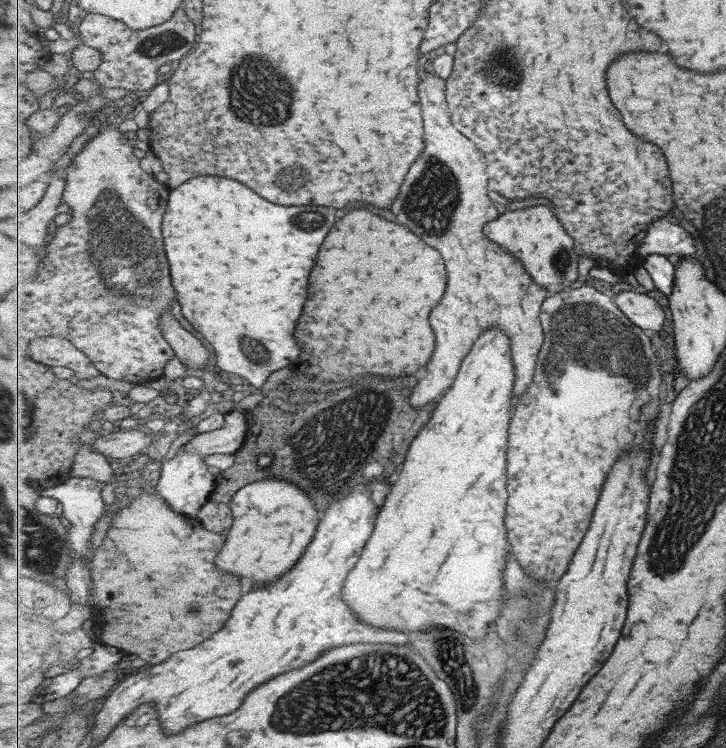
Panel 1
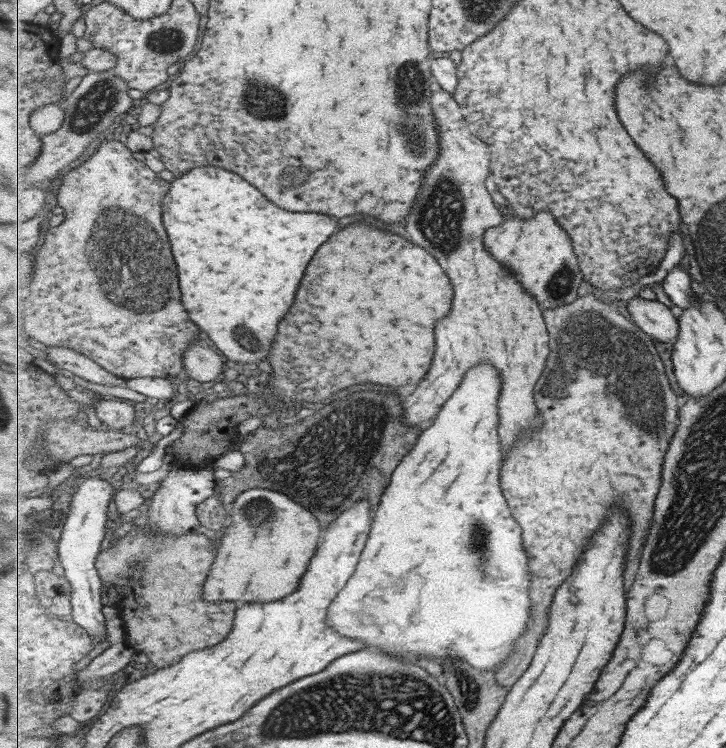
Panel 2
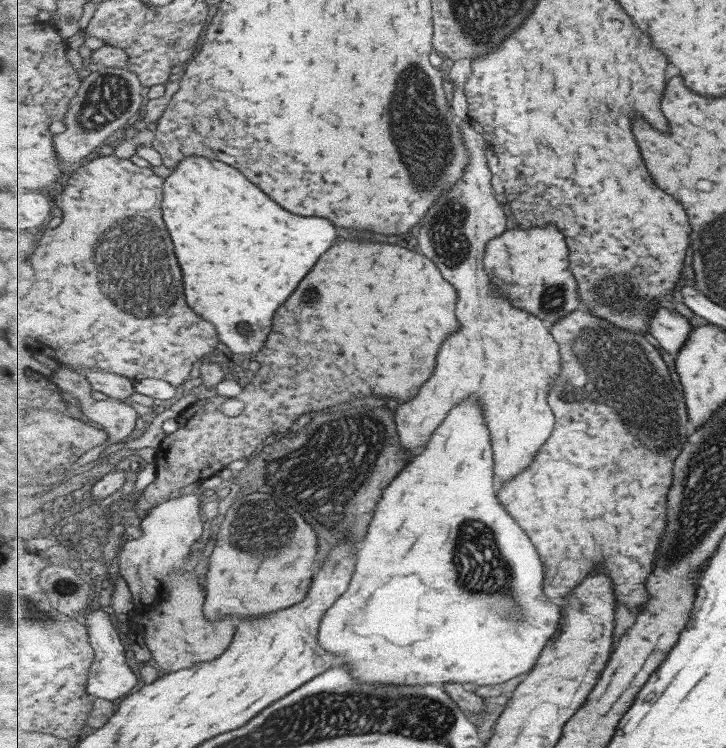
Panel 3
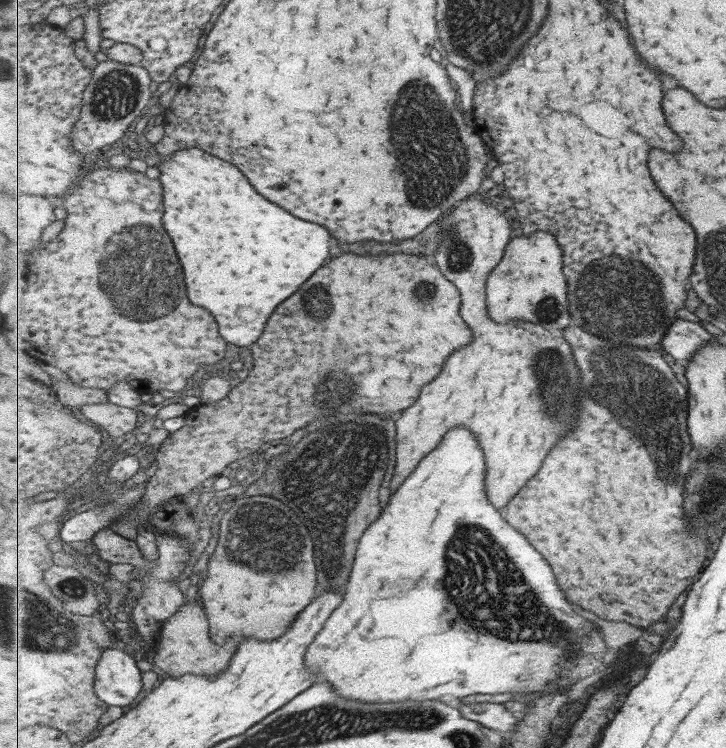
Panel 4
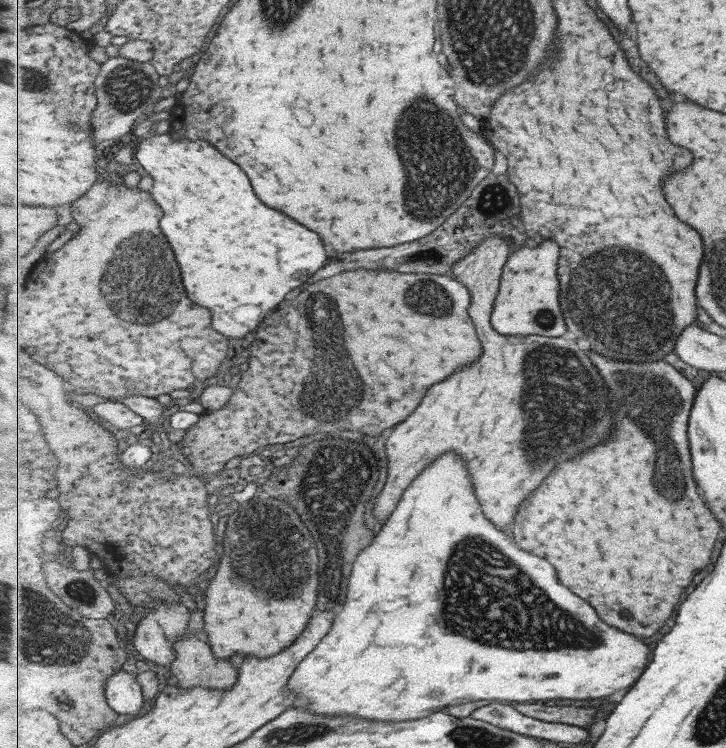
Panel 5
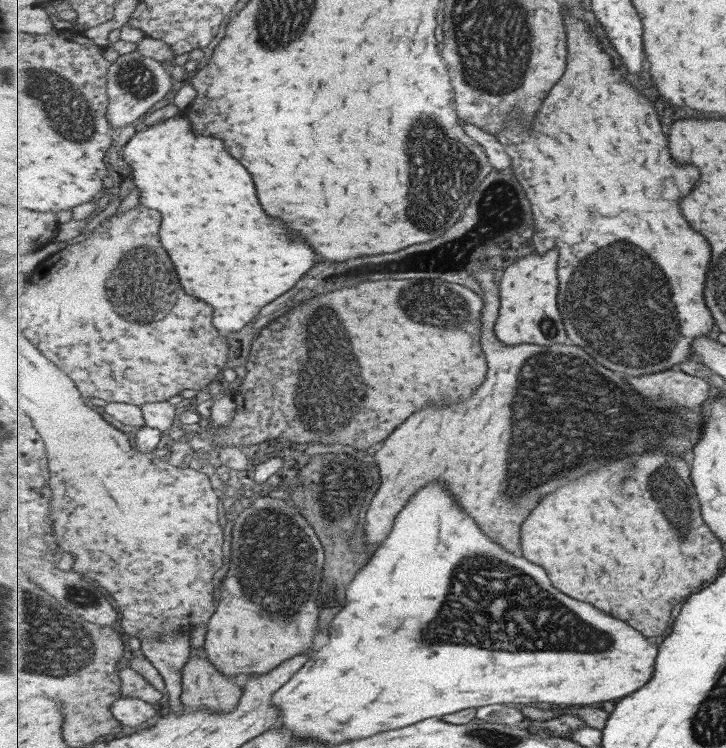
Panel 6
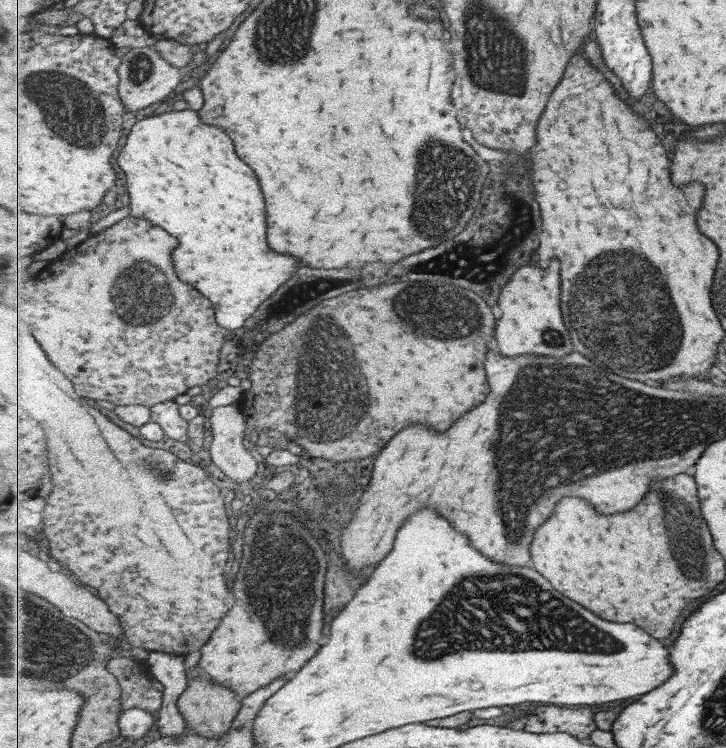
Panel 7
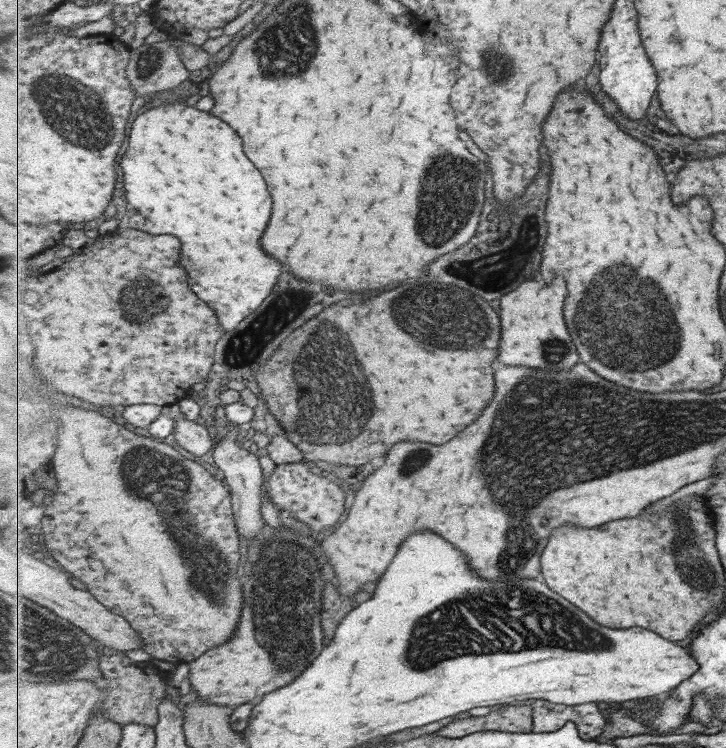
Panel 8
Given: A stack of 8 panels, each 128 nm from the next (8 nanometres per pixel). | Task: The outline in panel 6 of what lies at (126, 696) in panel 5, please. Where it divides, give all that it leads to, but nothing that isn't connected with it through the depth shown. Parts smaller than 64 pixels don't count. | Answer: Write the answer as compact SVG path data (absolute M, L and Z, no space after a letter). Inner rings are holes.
M121 696L111 710L126 728L134 730L142 728L145 722L153 720L153 716L157 714L156 707L156 705L149 704L149 702L141 700L141 698L125 698L125 696Z

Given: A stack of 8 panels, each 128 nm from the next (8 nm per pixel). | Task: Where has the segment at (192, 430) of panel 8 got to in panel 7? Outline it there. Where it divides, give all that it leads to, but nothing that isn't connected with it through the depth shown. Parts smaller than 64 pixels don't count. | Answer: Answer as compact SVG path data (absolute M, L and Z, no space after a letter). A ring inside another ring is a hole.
M165 401L151 407L152 422L159 423L166 435L174 440L189 442L189 422L182 416L180 405Z

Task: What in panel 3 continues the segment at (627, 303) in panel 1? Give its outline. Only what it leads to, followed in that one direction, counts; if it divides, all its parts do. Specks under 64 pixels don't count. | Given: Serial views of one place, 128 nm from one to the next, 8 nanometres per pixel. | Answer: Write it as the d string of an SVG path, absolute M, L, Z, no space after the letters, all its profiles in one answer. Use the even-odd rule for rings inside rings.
M660 306L655 310L655 316L649 318L649 332L652 336L655 336L655 339L665 351L676 355L681 352L683 346L685 346L685 342L689 340L689 336L691 336L691 332L693 332L694 326L694 321L685 318L685 316L682 316L675 310Z

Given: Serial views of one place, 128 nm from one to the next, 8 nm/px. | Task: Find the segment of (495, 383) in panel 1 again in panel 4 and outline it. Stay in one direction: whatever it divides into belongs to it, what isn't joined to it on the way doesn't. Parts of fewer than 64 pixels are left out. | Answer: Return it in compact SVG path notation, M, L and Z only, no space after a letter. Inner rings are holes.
M461 428L459 432L451 432L451 436L447 436L443 446L439 446L435 452L431 452L431 456L427 456L427 460L423 460L423 464L419 464L415 476L411 476L411 480L407 480L403 488L395 492L383 516L371 526L371 532L367 532L363 544L359 544L355 568L345 594L347 602L343 602L335 610L335 616L331 616L331 620L327 622L325 632L319 634L319 638L316 638L312 643L313 646L310 646L311 650L307 652L307 668L311 670L311 674L325 676L325 680L337 690L339 696L345 696L349 700L359 698L359 702L365 704L387 704L387 702L405 702L405 700L413 700L413 702L443 700L445 696L464 699L465 696L469 697L473 694L505 694L505 692L537 694L551 690L567 690L573 684L597 674L601 674L599 684L605 684L615 680L619 672L623 673L625 668L629 668L629 658L625 658L623 654L619 654L615 660L605 664L605 654L609 652L605 644L605 634L601 632L601 628L597 628L595 622L585 618L587 612L581 612L583 616L579 612L573 612L575 610L573 604L557 584L553 566L543 558L543 554L539 554L529 544L529 540L519 530L515 530L509 522L505 522L503 514L489 502L485 492L485 468L487 466L485 466L483 450L475 440L475 436L465 428ZM573 644L581 650L575 658L569 655Z

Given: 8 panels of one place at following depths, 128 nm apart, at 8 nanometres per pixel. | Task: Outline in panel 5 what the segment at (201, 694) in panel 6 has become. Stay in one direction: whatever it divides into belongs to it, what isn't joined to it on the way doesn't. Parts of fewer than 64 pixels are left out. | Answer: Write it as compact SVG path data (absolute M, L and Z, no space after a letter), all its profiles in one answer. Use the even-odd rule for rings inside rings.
M188 634L176 645L177 658L169 671L178 680L178 685L187 688L217 688L229 690L239 683L239 662L233 666L229 660L217 660L211 646L195 634Z

